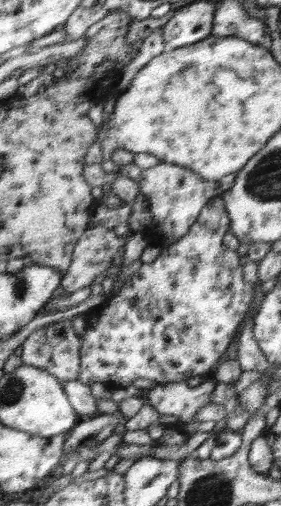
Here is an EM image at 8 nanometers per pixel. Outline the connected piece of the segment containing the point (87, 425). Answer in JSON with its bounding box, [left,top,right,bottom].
[62,411,128,463]

